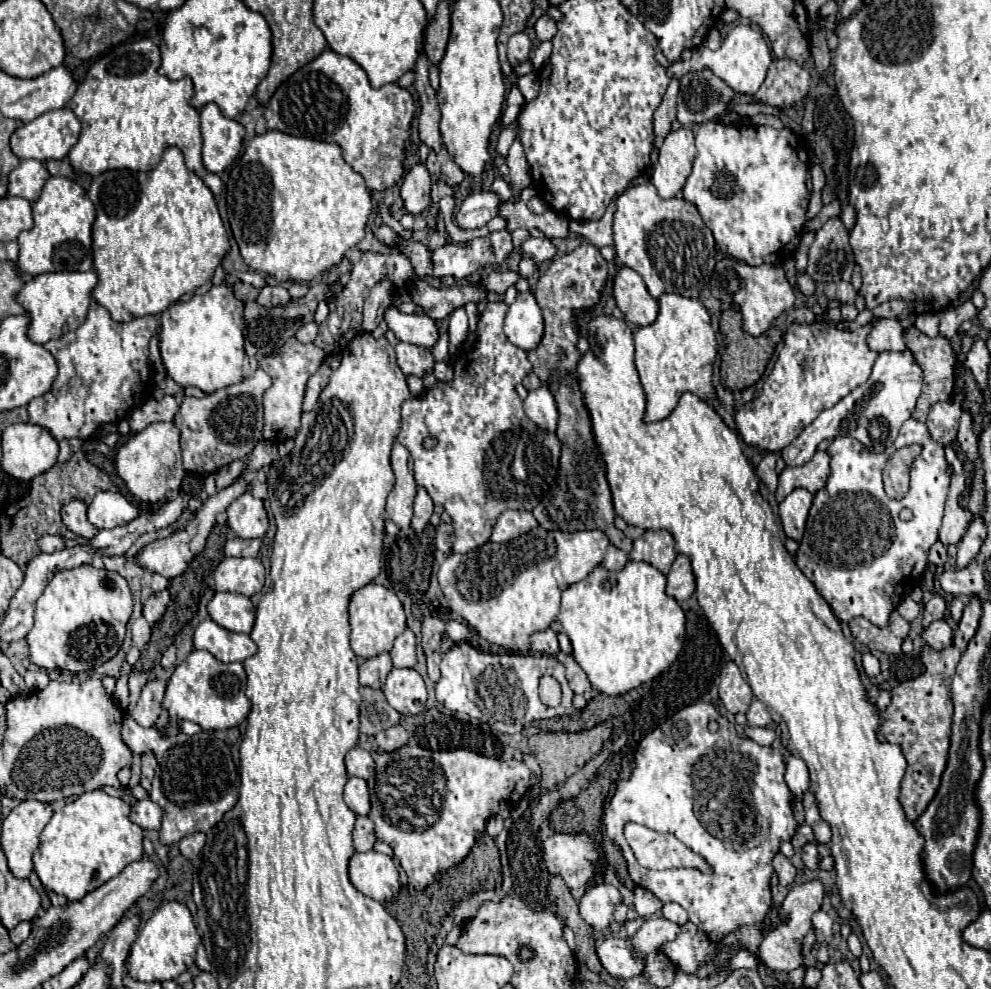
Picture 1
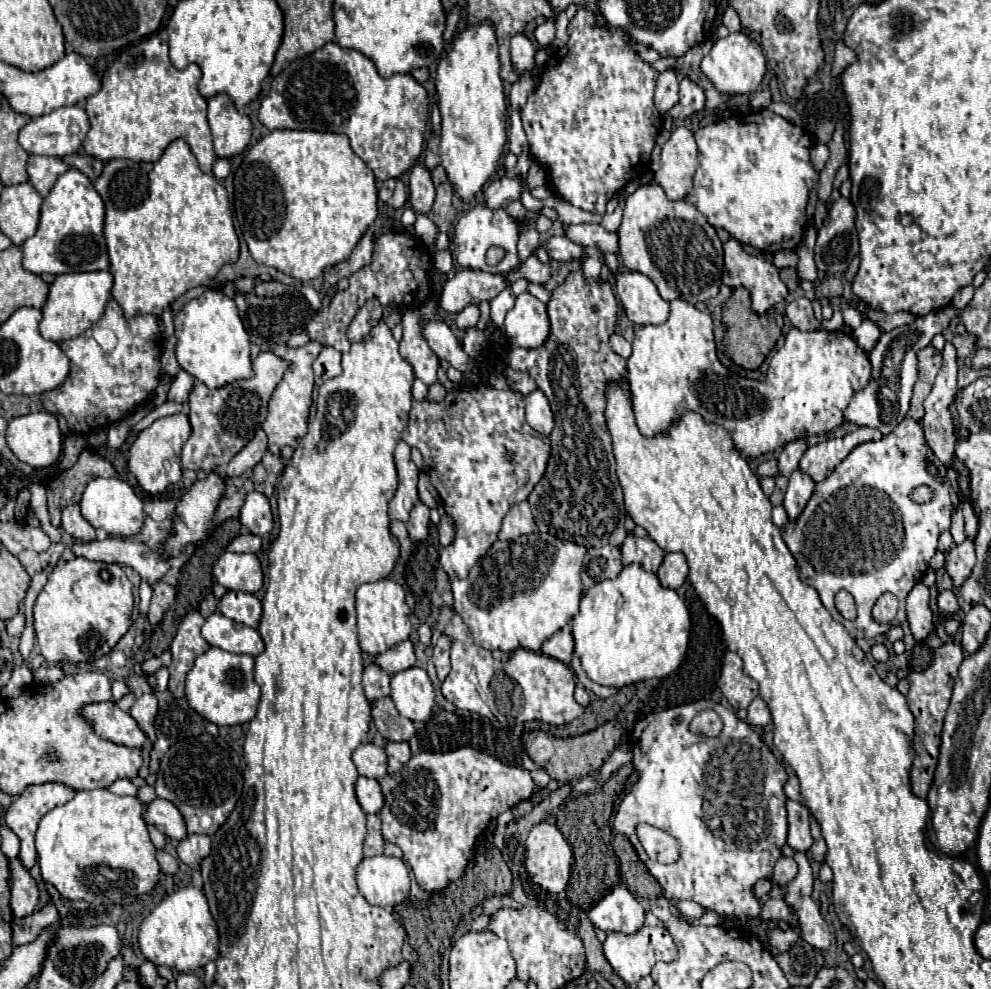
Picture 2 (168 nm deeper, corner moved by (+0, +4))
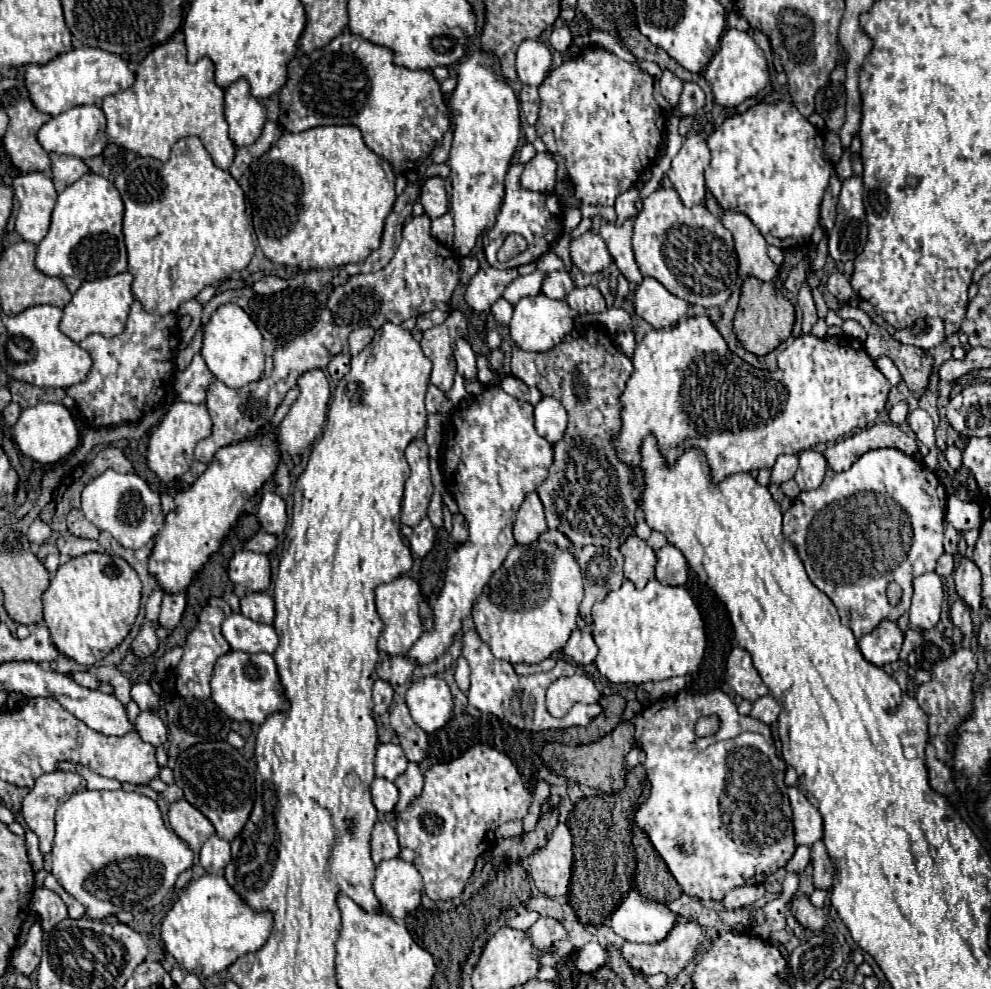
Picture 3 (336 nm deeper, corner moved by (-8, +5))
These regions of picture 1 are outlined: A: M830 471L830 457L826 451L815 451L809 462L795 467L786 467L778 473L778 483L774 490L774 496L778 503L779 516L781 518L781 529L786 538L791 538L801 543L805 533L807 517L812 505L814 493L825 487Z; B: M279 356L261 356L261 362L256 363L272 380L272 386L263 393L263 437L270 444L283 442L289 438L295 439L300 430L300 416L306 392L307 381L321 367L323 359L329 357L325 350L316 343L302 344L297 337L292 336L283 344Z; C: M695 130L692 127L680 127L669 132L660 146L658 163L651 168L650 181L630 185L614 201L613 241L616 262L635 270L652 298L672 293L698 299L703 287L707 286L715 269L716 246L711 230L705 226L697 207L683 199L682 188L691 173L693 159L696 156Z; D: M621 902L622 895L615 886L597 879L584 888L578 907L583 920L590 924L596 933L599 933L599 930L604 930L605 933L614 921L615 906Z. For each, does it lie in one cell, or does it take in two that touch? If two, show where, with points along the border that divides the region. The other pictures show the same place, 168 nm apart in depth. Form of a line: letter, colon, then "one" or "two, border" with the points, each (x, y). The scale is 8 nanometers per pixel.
A: two, border (813, 493), (802, 487), (797, 487), (778, 503)
B: one
C: two, border (650, 181), (662, 197), (680, 196)
D: one

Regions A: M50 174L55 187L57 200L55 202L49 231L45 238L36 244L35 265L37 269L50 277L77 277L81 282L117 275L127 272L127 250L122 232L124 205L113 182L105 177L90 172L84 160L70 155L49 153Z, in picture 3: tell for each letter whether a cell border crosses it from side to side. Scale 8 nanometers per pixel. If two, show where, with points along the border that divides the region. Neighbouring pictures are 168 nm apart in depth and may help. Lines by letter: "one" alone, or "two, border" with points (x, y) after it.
A: two, border (89, 172), (85, 172), (58, 194)

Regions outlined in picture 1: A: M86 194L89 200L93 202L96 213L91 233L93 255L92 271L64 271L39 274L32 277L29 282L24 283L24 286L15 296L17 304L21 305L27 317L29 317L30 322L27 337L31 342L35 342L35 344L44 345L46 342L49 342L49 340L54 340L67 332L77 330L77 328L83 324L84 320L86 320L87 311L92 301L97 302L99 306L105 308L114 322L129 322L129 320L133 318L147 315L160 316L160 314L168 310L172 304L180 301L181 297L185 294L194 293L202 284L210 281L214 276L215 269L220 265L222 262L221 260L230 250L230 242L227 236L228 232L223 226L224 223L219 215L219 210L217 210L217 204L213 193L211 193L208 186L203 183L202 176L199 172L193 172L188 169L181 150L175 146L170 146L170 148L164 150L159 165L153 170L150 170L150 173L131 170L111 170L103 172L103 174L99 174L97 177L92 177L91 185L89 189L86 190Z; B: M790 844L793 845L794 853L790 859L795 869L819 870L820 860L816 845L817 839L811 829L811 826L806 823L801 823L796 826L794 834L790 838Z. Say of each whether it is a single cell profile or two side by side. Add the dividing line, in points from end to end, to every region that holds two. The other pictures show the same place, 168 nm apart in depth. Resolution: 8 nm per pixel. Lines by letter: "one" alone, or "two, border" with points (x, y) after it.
A: two, border (92, 271), (96, 274), (97, 278), (90, 292), (92, 300)
B: two, border (816, 844), (808, 842), (801, 849), (800, 858), (804, 867)

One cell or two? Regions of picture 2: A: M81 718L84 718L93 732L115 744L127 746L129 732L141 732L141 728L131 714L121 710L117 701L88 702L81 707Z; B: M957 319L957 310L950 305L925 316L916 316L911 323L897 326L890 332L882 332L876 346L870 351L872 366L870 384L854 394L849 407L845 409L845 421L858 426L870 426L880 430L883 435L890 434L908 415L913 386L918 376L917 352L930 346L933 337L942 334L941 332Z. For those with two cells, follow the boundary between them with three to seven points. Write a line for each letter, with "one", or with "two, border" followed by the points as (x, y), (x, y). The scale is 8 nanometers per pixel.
A: one
B: one

